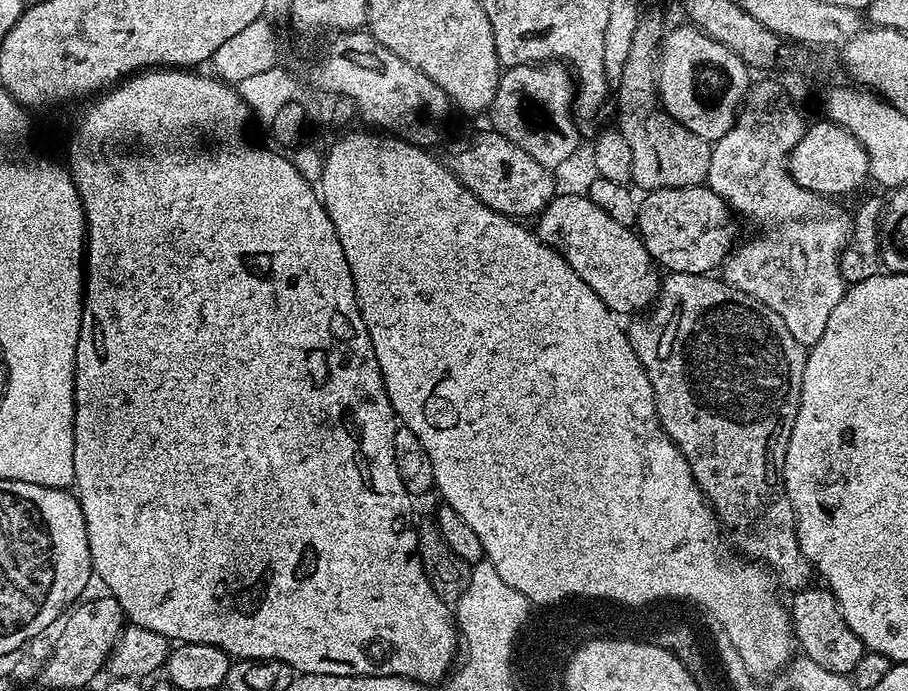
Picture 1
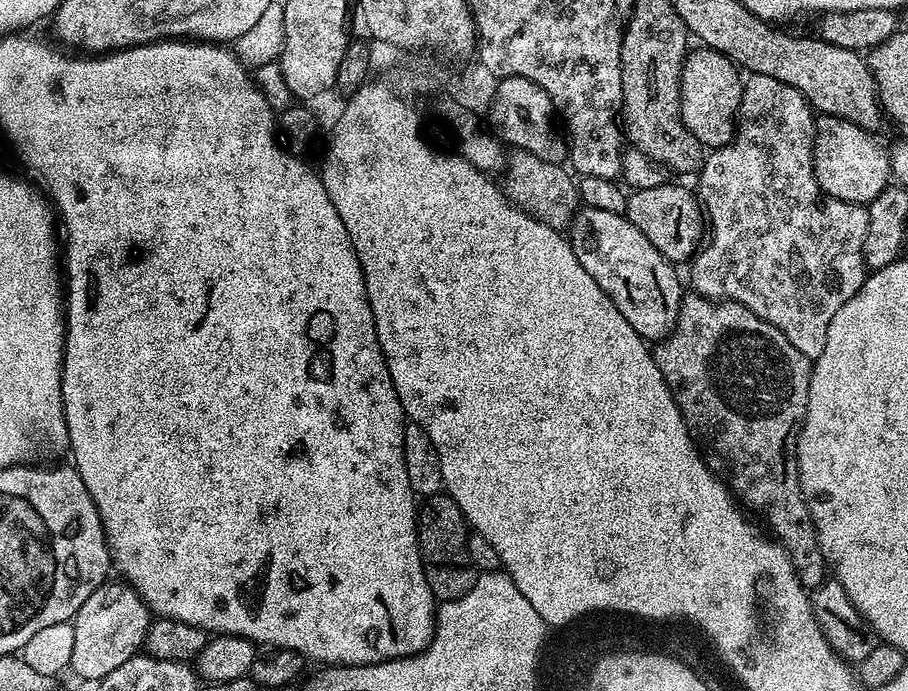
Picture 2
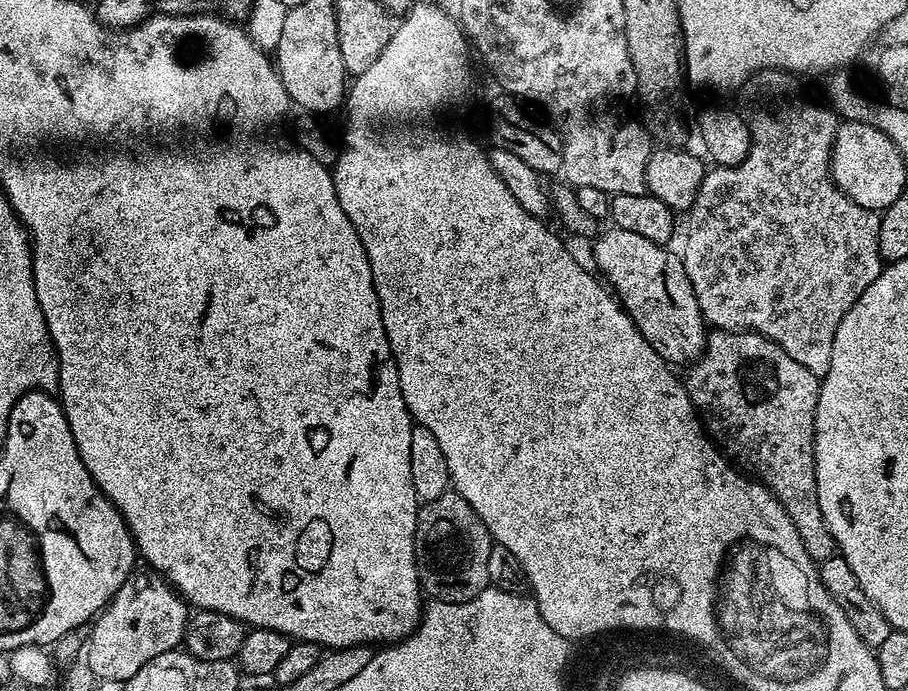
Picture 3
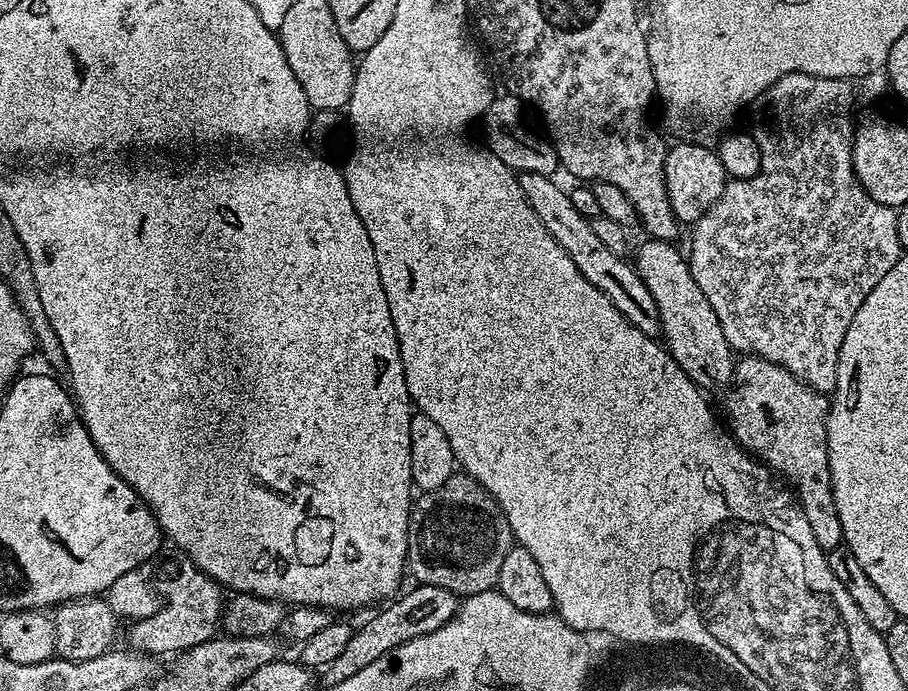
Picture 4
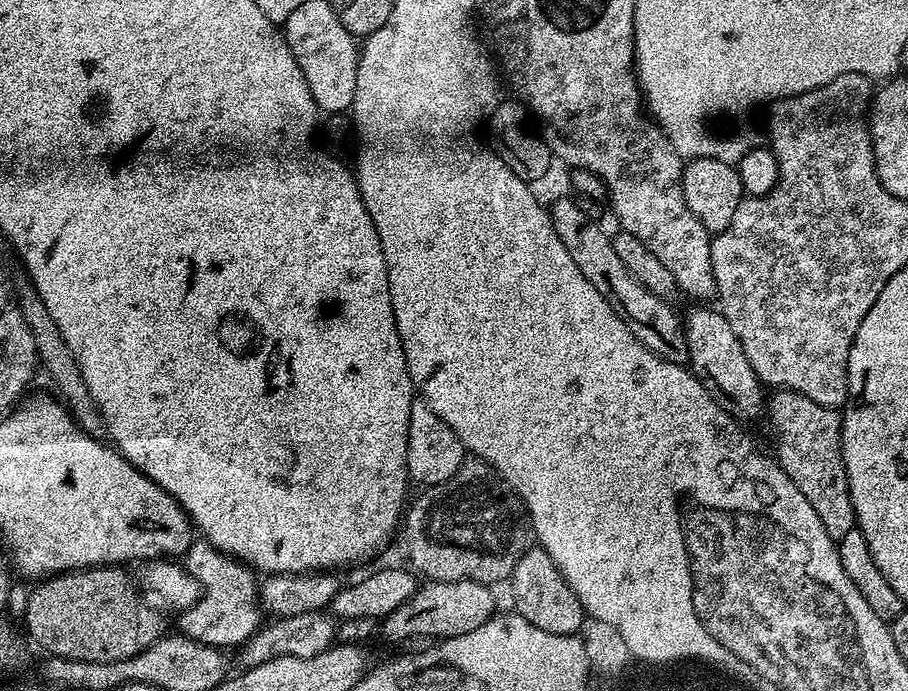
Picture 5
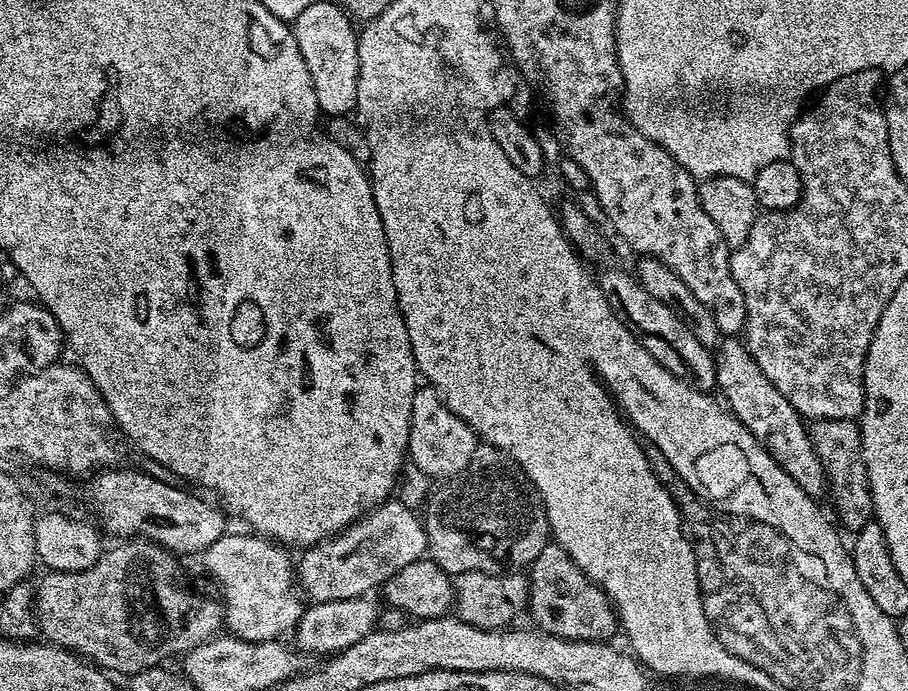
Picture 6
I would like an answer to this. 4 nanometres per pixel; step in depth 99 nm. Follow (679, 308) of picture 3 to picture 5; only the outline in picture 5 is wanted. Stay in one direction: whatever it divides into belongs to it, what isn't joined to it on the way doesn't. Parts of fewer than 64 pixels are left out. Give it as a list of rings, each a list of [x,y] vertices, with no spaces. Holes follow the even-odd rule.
[[[696,306],[692,313],[683,317],[684,334],[688,343],[688,359],[690,371],[699,378],[702,386],[737,421],[752,420],[761,415],[766,404],[766,388],[754,374],[754,366],[750,366],[750,358],[746,358],[746,350],[742,350],[742,342],[738,342],[738,334],[730,322],[726,322],[724,313],[712,306]]]

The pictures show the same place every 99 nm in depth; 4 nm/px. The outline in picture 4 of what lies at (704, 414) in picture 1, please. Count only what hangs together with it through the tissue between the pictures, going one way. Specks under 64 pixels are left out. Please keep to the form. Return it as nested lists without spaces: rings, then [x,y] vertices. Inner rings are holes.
[[[747,354],[735,361],[732,383],[727,392],[726,424],[732,437],[749,456],[787,481],[800,501],[800,509],[806,514],[806,522],[810,522],[810,530],[814,530],[814,538],[818,538],[818,546],[823,552],[827,554],[841,547],[844,544],[842,521],[838,518],[838,506],[834,506],[828,457],[829,397],[815,392],[781,364]]]

